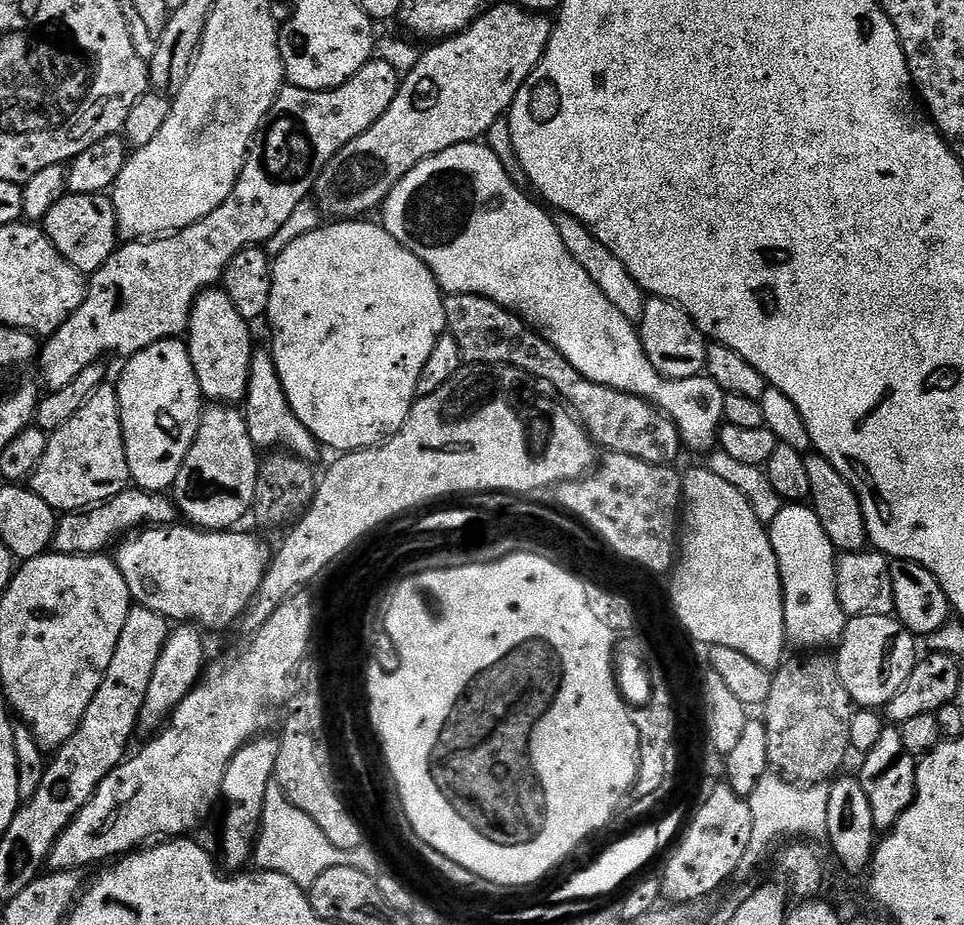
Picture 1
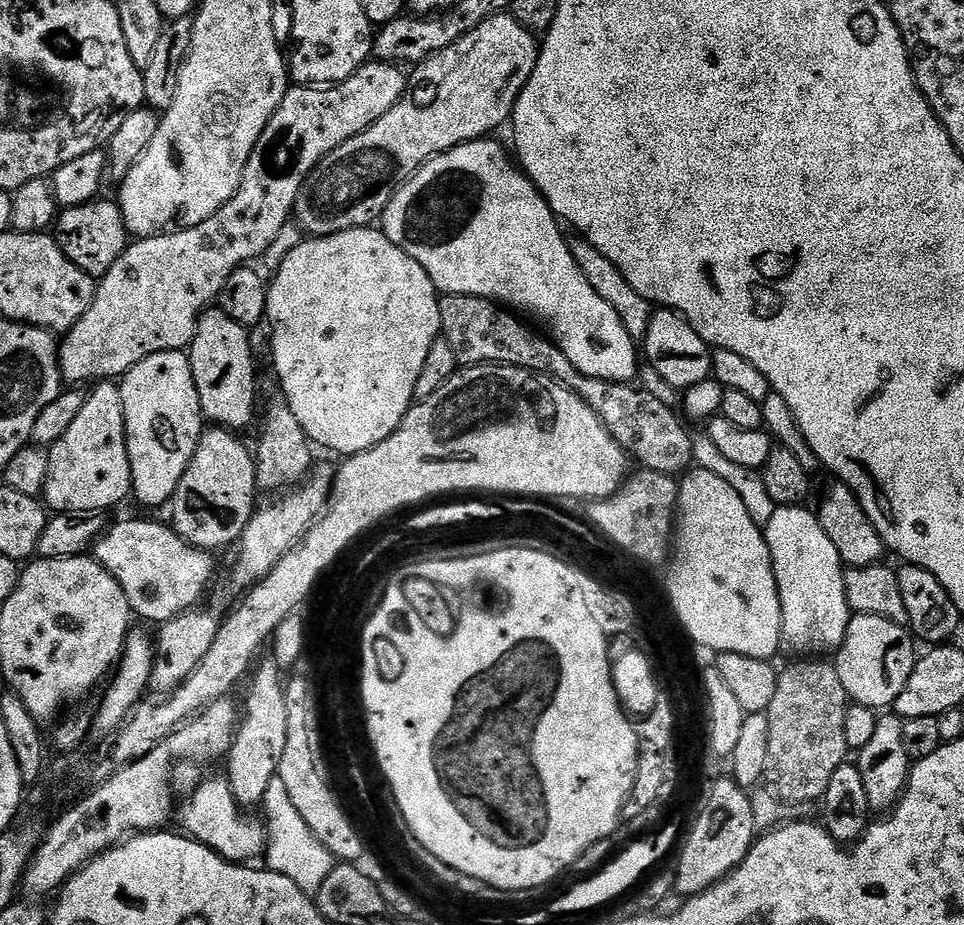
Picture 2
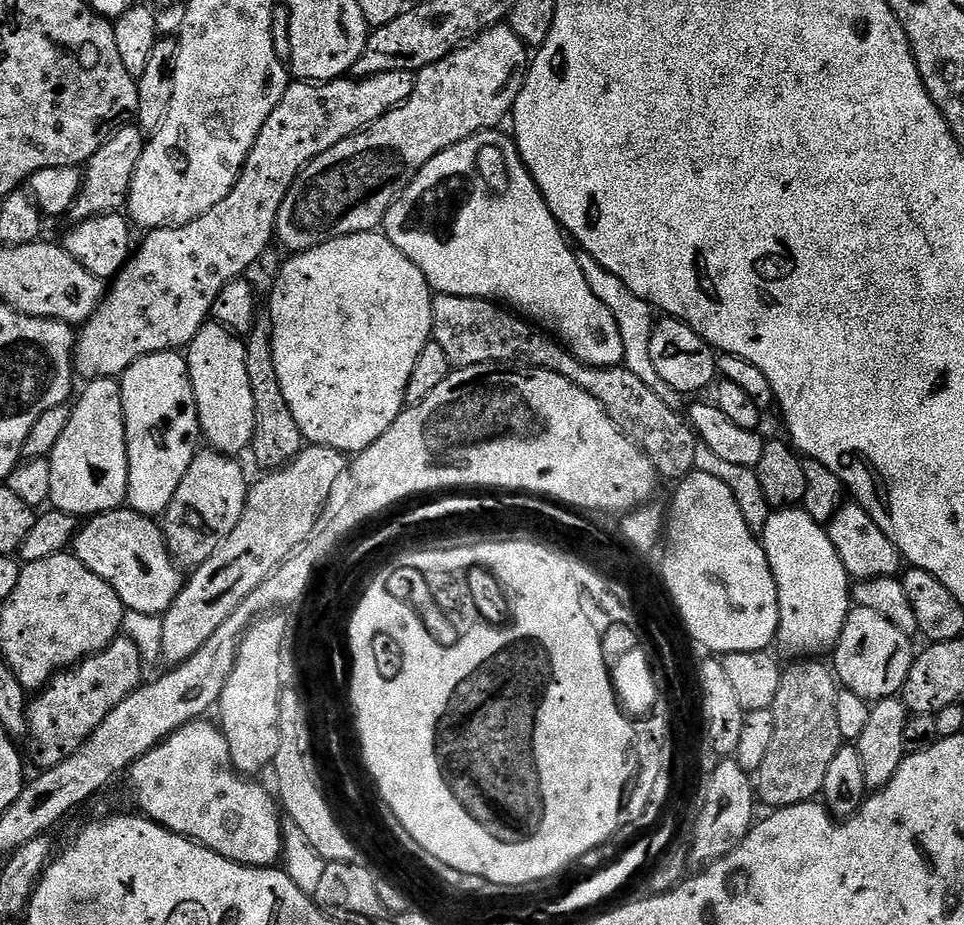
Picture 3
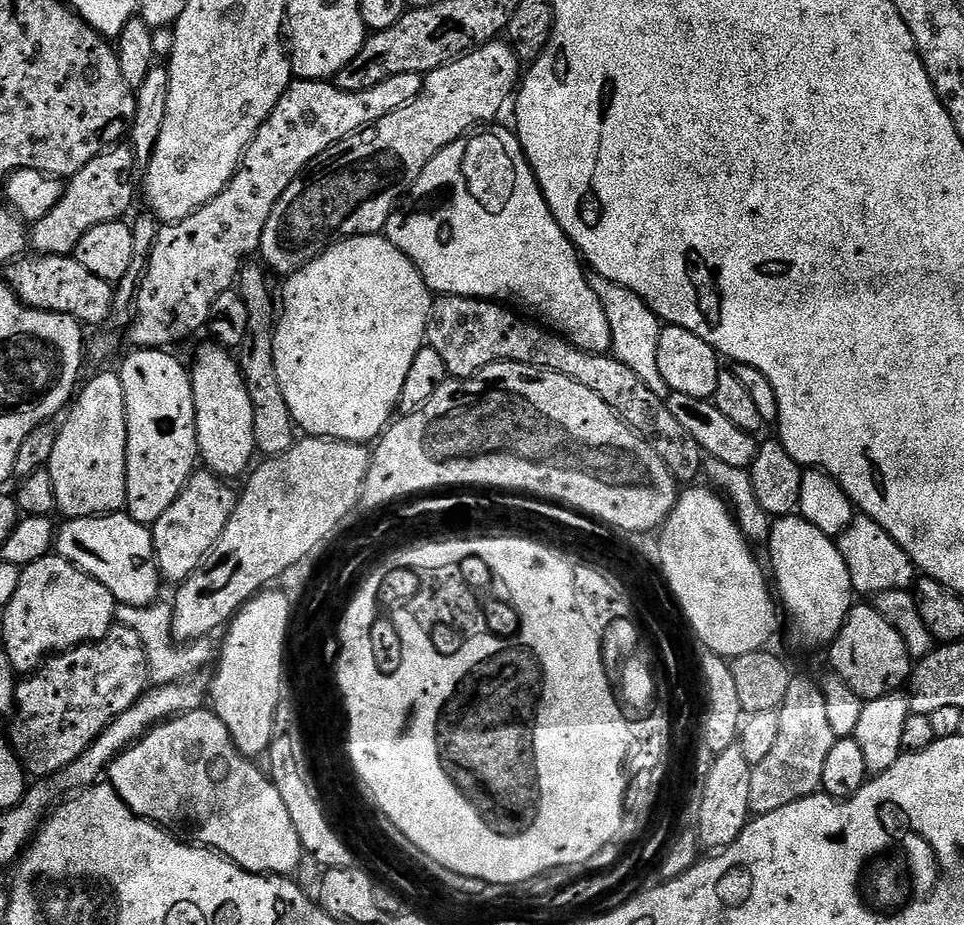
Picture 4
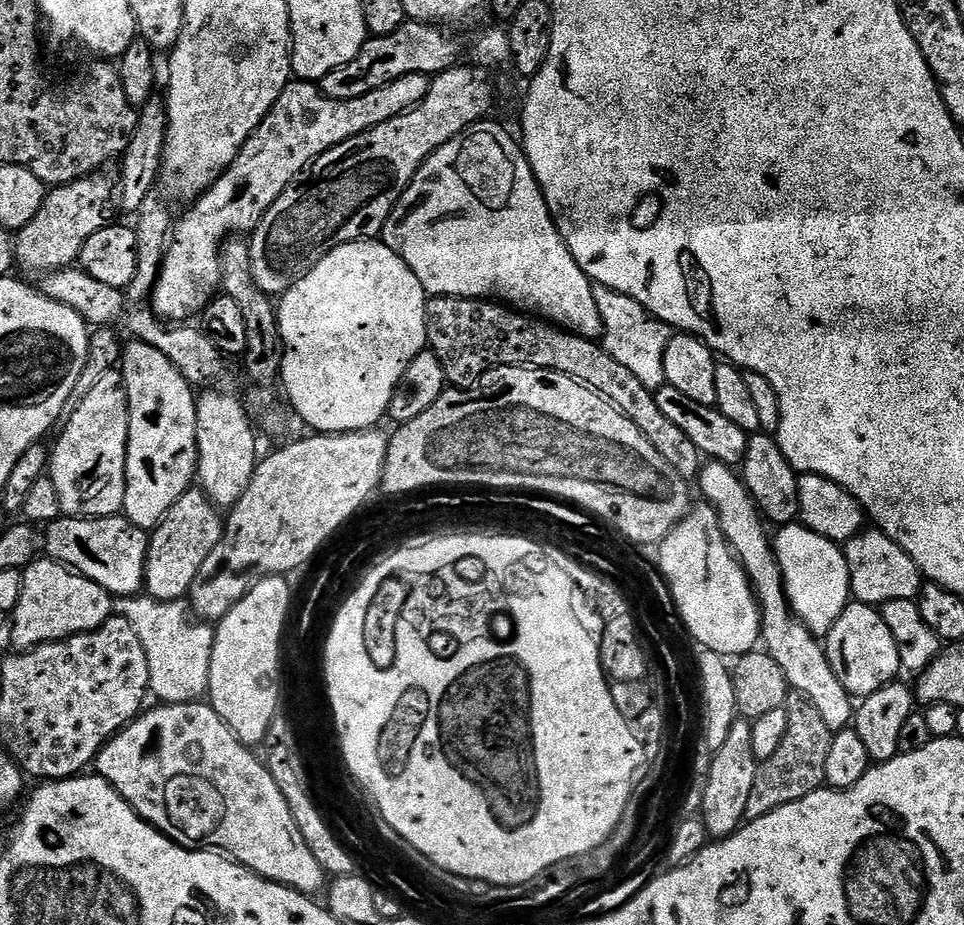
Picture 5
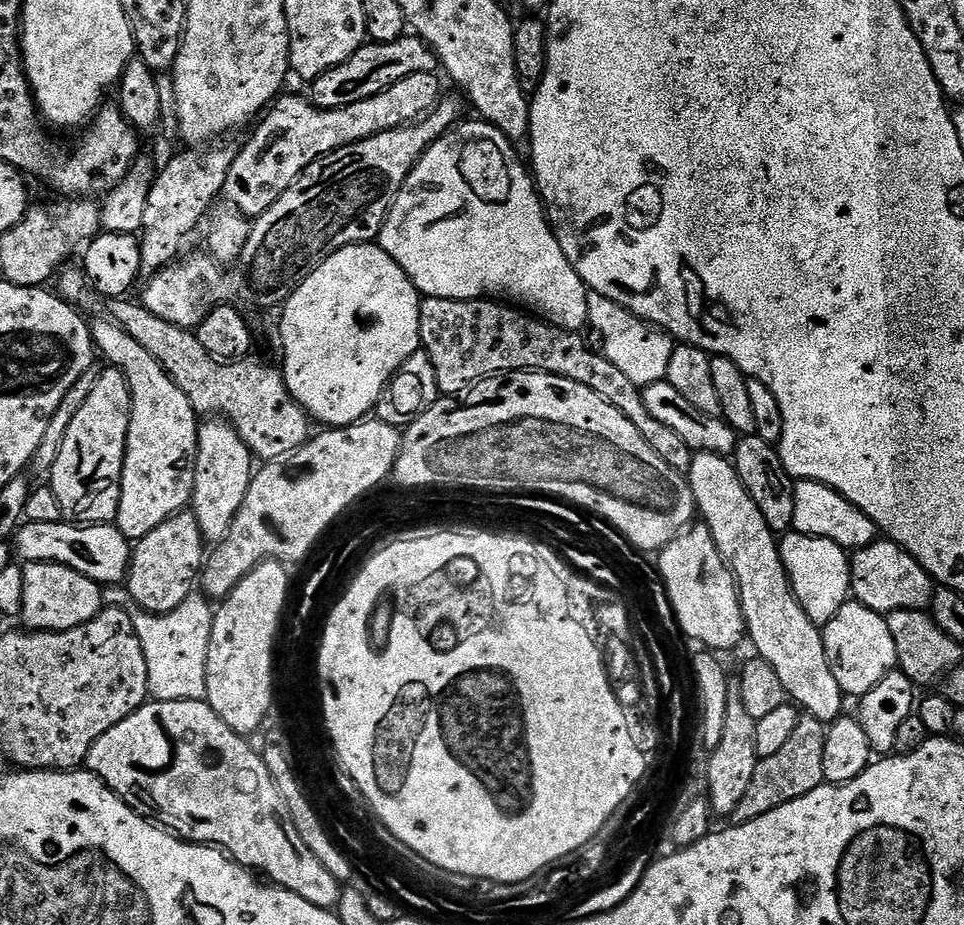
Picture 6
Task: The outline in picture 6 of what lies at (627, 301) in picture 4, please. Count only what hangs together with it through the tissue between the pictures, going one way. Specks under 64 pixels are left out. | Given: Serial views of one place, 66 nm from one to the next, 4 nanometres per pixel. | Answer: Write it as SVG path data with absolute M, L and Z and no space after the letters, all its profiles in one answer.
M593 291L588 294L588 322L591 331L600 335L599 347L604 356L614 362L614 366L618 366L618 370L622 370L630 382L642 390L651 384L667 381L670 354L674 347L674 341L667 332L661 332L659 327L638 318L618 302L610 302L610 298L602 298L602 294Z

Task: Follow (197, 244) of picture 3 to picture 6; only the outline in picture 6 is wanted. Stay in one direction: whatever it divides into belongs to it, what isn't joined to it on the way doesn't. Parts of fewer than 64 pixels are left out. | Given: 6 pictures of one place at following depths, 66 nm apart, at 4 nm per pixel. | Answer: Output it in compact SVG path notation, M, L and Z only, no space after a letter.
M423 72L410 74L410 78L402 78L402 82L394 82L394 86L385 88L384 91L374 94L370 98L362 98L362 102L354 102L350 106L341 108L318 108L311 99L300 96L281 95L263 113L262 119L251 129L252 137L236 153L234 162L230 166L230 174L226 174L226 182L222 193L223 199L231 207L237 208L243 216L255 218L261 216L286 190L300 177L315 160L329 156L347 144L370 138L374 134L382 134L386 130L403 128L404 125L413 123L425 116L440 103L440 80L436 72Z

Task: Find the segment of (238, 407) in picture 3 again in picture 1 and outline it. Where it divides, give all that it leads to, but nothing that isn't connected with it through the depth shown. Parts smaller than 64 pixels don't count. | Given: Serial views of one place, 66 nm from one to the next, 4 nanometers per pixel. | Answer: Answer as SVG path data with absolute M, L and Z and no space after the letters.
M219 287L200 293L188 319L186 343L198 374L198 386L205 401L236 406L248 395L248 379L252 365L252 332L249 321L238 314L238 306Z

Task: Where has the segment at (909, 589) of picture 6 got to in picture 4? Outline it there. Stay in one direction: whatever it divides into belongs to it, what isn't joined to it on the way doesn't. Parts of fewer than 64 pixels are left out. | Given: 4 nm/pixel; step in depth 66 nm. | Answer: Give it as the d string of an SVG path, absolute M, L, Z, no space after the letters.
M856 514L835 543L849 570L853 593L860 595L861 592L868 596L864 598L874 598L886 590L911 589L918 579L918 569L906 550L898 546L898 542L894 542L892 536L886 534L886 530L882 530L882 526L878 526L878 522L869 516Z

